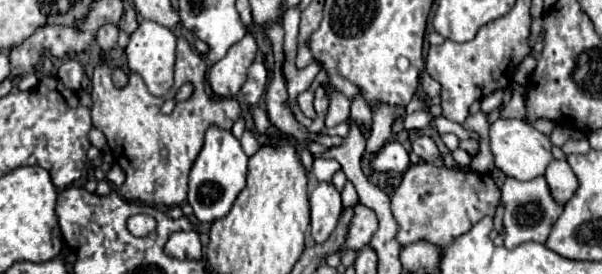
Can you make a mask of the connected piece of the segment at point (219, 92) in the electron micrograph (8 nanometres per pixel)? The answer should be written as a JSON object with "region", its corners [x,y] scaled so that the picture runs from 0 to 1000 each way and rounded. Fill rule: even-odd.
{"region":[[[410,120],[397,157],[390,157],[377,201],[360,223],[347,259],[347,310],[360,354],[390,354],[404,303],[410,296],[410,252],[424,223],[427,157],[417,120]]]}

